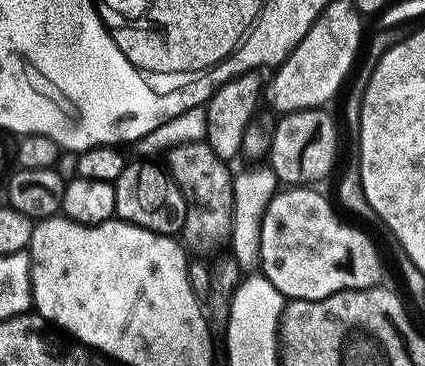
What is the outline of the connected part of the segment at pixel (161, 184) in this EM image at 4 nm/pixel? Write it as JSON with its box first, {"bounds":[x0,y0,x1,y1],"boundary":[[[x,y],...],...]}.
{"bounds":[114,161,187,235],"boundary":[[[128,161],[124,165],[121,176],[117,176],[114,182],[115,218],[129,222],[132,226],[152,230],[154,234],[178,235],[183,229],[183,220],[187,215],[187,202],[178,184],[171,179],[170,173],[158,161],[134,161]]]}

